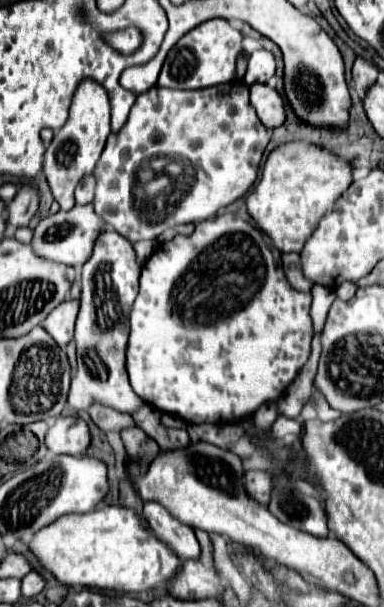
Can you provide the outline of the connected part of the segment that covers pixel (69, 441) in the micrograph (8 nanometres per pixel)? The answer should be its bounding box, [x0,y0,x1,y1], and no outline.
[45,417,91,455]

